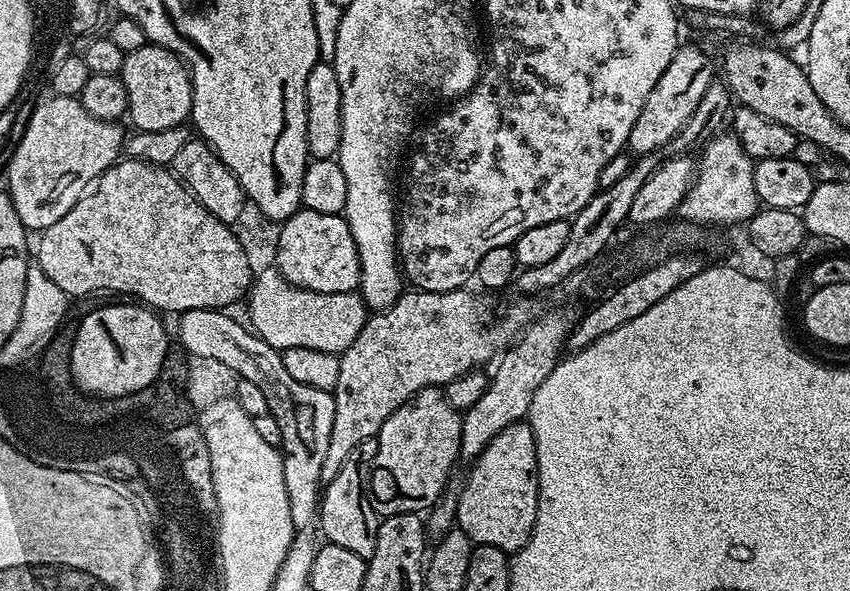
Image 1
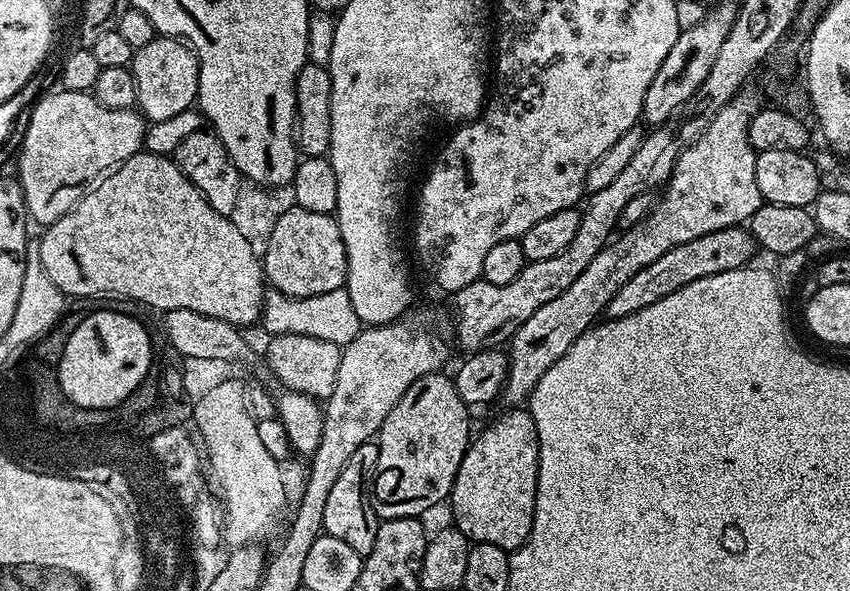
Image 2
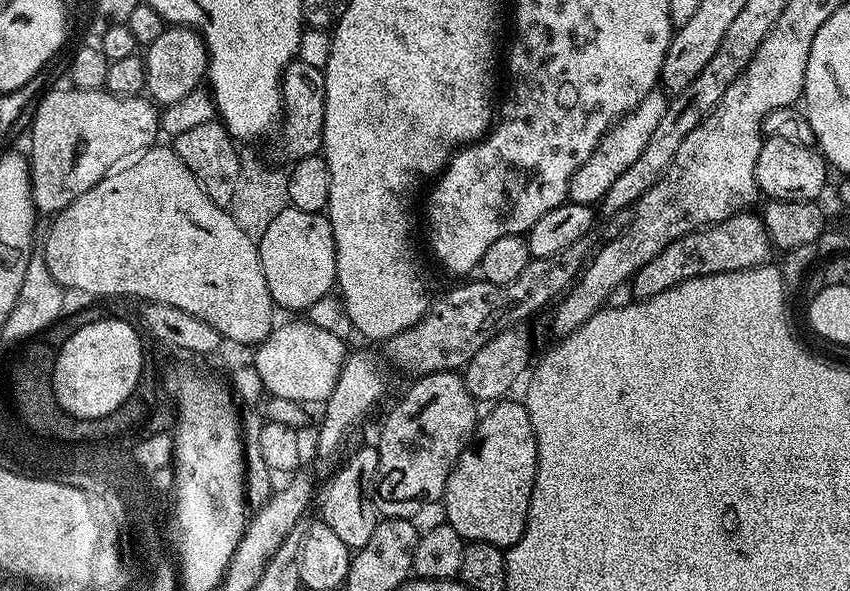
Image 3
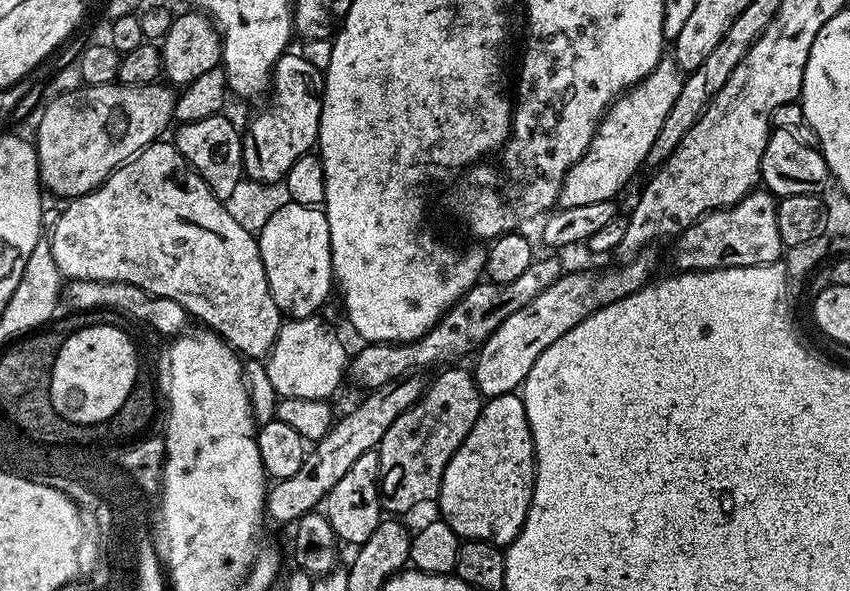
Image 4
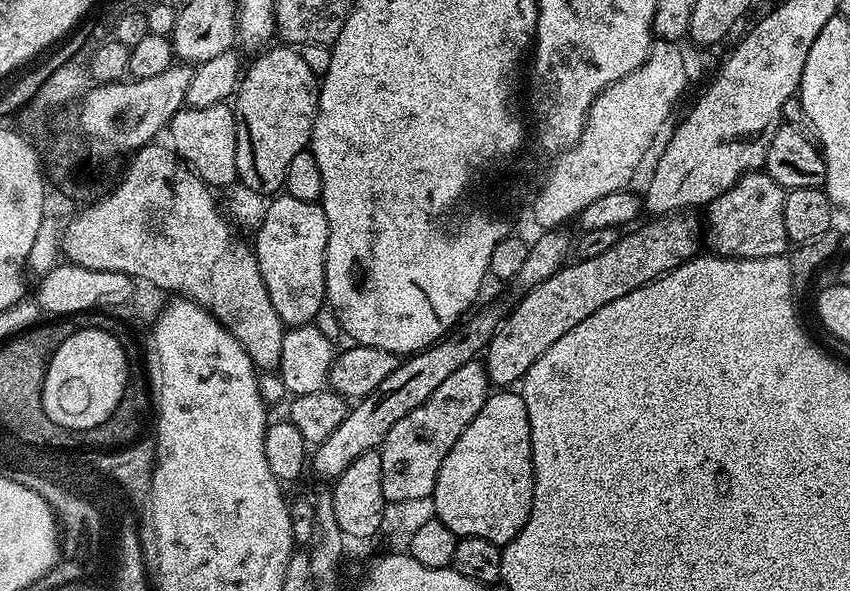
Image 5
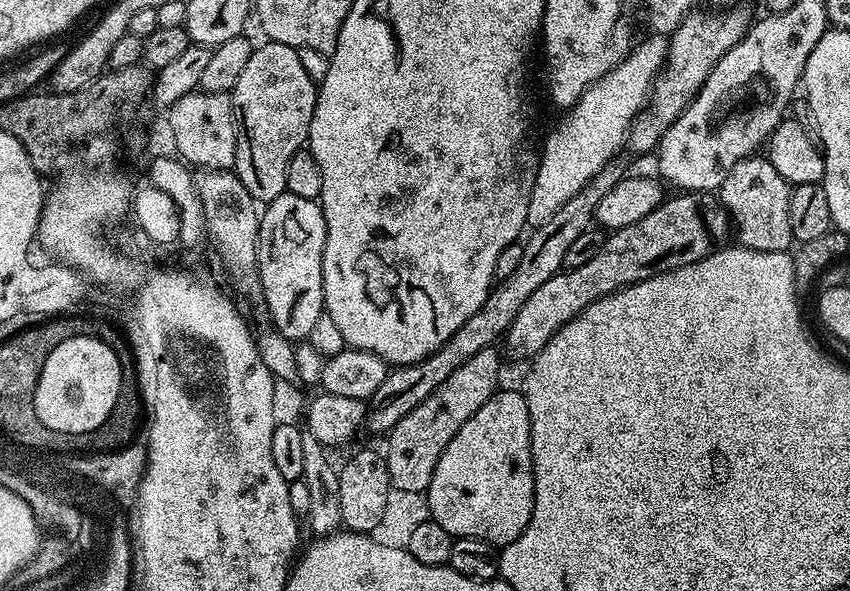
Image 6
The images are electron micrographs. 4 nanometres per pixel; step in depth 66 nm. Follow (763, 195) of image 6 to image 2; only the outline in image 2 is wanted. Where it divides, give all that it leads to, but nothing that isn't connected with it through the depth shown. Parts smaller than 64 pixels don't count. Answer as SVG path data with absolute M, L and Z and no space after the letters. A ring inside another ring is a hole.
M727 227L717 232L703 234L693 241L683 242L667 250L660 258L648 266L643 266L622 287L618 294L610 298L604 307L604 316L610 320L626 318L626 314L638 314L638 310L646 310L646 306L654 306L666 294L674 294L674 290L682 290L689 282L698 278L706 278L714 274L726 274L726 270L747 268L753 263L752 255L758 252L758 245L747 227Z

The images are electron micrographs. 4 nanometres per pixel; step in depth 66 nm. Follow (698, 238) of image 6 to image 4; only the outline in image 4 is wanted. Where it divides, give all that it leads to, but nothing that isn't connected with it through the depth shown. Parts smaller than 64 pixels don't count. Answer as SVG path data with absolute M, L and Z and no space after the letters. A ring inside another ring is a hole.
M645 248L625 262L620 262L624 264L608 268L605 272L565 271L553 284L546 286L538 298L526 302L522 310L514 310L514 314L510 314L510 318L506 318L506 322L502 322L502 326L498 326L498 330L494 330L494 334L490 334L490 338L486 338L484 345L475 353L474 375L481 397L516 392L523 385L526 374L530 374L530 366L538 362L538 354L542 354L546 346L558 342L566 330L578 326L582 318L597 312L602 306L645 287L656 262L652 251Z

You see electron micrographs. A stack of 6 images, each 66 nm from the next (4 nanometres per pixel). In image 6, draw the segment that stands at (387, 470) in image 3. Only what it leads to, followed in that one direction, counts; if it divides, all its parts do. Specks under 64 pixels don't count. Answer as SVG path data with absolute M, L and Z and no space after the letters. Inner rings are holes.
M495 347L478 350L470 362L462 362L430 398L414 406L414 410L387 433L386 459L393 489L427 493L430 478L434 478L434 466L438 466L442 450L450 446L450 438L454 438L454 434L458 434L458 430L462 430L462 426L466 426L474 413L498 391L500 356L496 351Z

